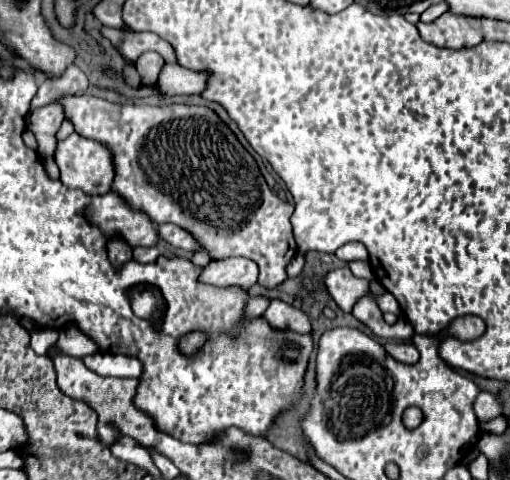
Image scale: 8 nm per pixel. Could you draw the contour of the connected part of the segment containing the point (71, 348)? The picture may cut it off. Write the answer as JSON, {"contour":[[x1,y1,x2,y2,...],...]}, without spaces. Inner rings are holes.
{"contour":[[67,327,67,331,59,333,57,343,53,343,49,357,55,357,55,353,69,355,69,357,85,357,95,351,97,351,97,345,87,335,83,335,77,327]]}

